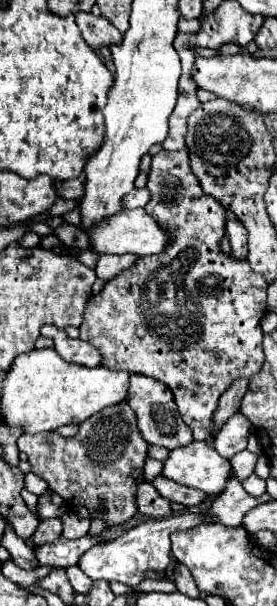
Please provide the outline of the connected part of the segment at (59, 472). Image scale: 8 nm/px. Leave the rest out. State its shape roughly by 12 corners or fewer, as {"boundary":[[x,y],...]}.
{"boundary":[[128,401],[74,437],[24,433],[66,507],[126,523],[148,443]]}

